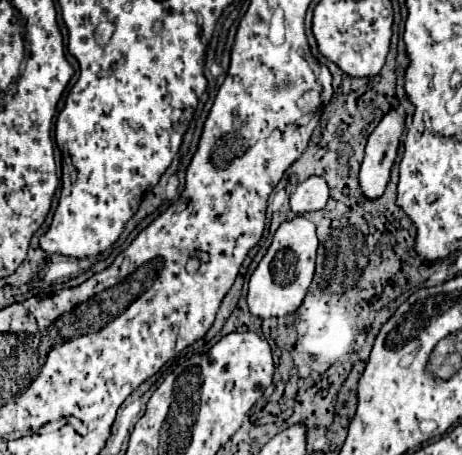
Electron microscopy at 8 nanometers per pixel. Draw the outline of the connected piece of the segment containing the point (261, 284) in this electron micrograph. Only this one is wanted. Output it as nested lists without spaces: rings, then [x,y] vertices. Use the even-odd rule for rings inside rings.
[[[297,216],[293,220],[287,220],[279,226],[275,232],[275,238],[259,262],[257,270],[253,272],[249,280],[249,292],[247,292],[247,304],[249,312],[259,318],[279,318],[285,314],[295,312],[313,280],[315,272],[315,252],[317,252],[317,234],[315,224],[303,216]]]

